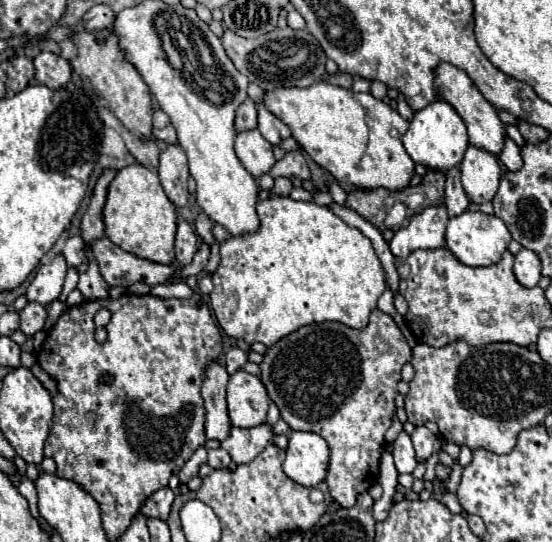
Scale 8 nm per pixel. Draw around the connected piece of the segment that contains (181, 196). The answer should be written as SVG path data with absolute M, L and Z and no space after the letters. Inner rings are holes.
M167 146L167 150L161 152L159 178L161 178L161 186L167 198L177 208L185 206L189 200L189 192L187 192L189 168L185 162L185 152L179 146Z

